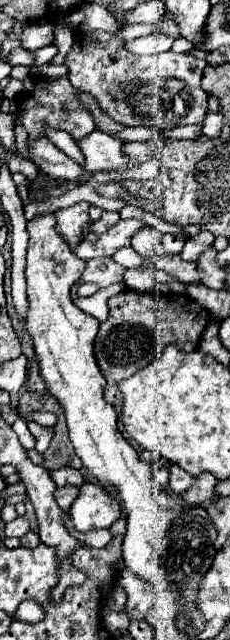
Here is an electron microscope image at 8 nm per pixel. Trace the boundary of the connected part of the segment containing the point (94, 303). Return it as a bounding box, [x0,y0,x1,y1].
[72,283,125,322]

